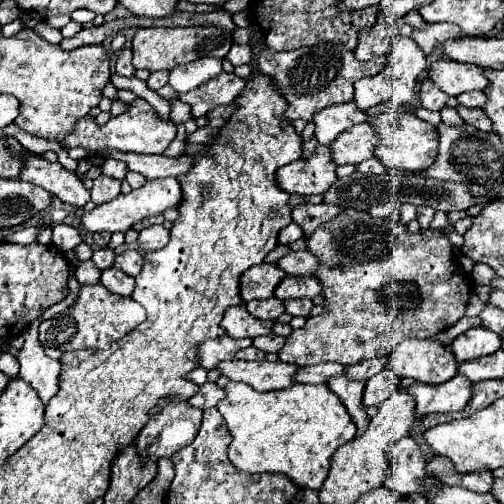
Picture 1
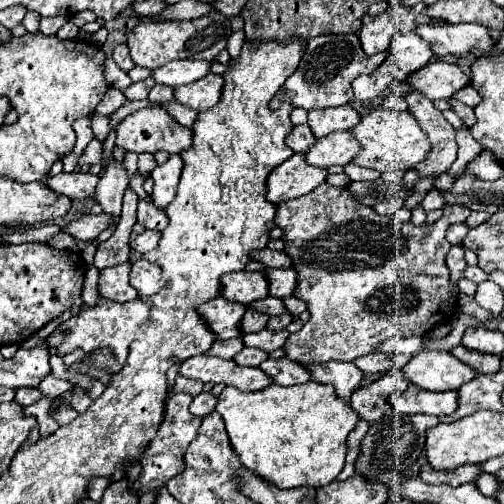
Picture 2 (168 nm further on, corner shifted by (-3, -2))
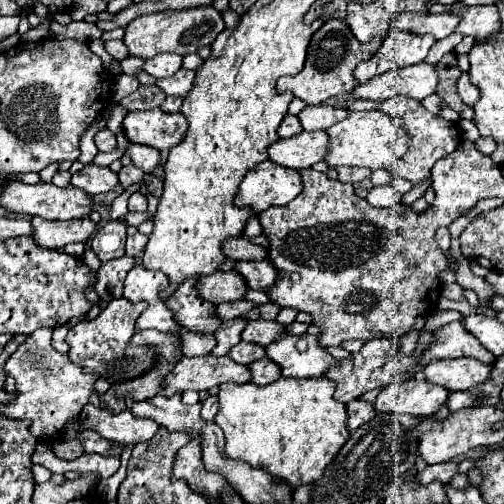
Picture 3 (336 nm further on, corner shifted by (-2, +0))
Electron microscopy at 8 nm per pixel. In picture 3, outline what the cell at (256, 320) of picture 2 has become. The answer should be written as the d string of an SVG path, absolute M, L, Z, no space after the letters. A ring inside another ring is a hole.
M242 318L222 322L220 328L214 332L214 336L216 336L216 346L212 348L210 354L212 354L212 356L224 356L224 354L228 354L230 348L240 342L242 326L246 326L246 320L242 320Z

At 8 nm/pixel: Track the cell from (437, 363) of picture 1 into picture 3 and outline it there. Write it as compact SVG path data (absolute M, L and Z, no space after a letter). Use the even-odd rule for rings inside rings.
M456 358L430 362L430 366L424 368L424 376L432 384L444 386L450 392L458 392L486 382L490 370L492 368L488 364L482 364L476 358Z

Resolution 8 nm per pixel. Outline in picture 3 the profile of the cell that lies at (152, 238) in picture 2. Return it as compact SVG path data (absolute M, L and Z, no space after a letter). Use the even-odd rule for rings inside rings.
M140 232L128 236L128 238L126 238L126 254L128 254L128 256L138 256L138 254L144 250L146 242L148 242L148 236L144 236L144 234L140 234Z

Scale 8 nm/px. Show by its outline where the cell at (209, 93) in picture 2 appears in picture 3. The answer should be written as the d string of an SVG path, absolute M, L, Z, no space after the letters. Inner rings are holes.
M180 68L176 74L172 74L168 78L156 80L156 86L162 88L168 96L180 96L180 98L184 98L188 94L192 82L194 82L194 70Z

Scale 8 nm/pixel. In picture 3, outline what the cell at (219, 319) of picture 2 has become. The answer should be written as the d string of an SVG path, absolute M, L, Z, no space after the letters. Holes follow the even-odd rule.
M186 278L182 286L176 288L172 296L164 300L164 304L174 310L174 318L186 328L186 330L198 330L198 332L214 332L222 322L214 318L214 304L208 304L206 300L198 298L194 294L196 278Z

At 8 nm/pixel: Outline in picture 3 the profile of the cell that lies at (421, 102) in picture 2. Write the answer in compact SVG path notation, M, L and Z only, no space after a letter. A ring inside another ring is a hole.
M392 98L392 100L384 100L378 104L378 110L386 112L398 126L402 126L406 130L406 136L410 140L410 148L408 152L402 156L402 158L396 158L396 162L390 164L388 172L394 176L394 178L406 178L408 182L412 184L420 184L422 180L426 180L430 176L430 170L432 166L444 158L446 154L450 154L450 150L456 150L462 136L458 134L456 138L456 124L454 122L448 122L432 112L428 112L418 100L412 100L412 98Z

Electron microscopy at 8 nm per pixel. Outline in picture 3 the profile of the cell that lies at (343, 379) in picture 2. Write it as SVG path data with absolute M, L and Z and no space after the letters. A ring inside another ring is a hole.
M282 332L266 346L266 356L280 366L282 376L294 378L320 378L336 364L312 334Z

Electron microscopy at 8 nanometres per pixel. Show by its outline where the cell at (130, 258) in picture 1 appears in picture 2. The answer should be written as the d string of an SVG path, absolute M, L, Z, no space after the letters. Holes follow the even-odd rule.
M143 258L131 262L129 282L131 282L133 288L137 288L137 292L141 296L151 296L151 294L159 292L165 284L165 280L161 276L161 268L143 260Z

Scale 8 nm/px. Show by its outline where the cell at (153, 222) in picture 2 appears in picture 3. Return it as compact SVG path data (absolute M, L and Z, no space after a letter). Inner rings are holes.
M134 192L130 196L130 202L128 202L128 210L130 212L146 212L146 206L148 206L148 202L146 202L146 196L144 194Z

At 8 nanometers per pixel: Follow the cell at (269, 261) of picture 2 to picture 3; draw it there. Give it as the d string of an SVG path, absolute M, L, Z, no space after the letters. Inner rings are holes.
M230 238L222 242L222 252L226 258L232 260L262 260L268 258L268 250L262 246L254 246L248 238Z

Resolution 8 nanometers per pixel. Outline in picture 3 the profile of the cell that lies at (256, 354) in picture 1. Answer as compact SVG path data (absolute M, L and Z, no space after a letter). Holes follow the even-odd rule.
M238 342L236 346L232 346L232 350L228 352L228 356L238 362L238 364L250 364L254 360L260 360L266 356L264 348L258 346L258 344L246 344L246 342Z

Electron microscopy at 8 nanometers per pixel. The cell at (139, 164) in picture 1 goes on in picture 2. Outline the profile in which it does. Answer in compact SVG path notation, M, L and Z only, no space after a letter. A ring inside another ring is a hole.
M139 154L138 155L138 171L141 174L151 174L155 170L157 162L153 158L153 154Z

